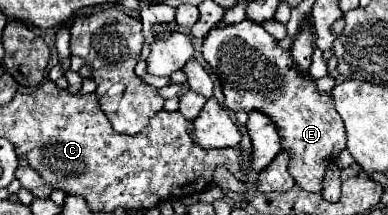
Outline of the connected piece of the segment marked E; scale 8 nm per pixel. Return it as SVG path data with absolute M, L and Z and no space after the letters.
M248 19L236 25L214 27L204 39L202 55L222 81L224 107L246 113L258 111L270 117L280 133L280 151L290 153L288 171L296 185L304 191L320 193L328 165L346 147L344 125L332 97L320 93L308 73L298 73L290 49L282 49L262 25L254 25Z

